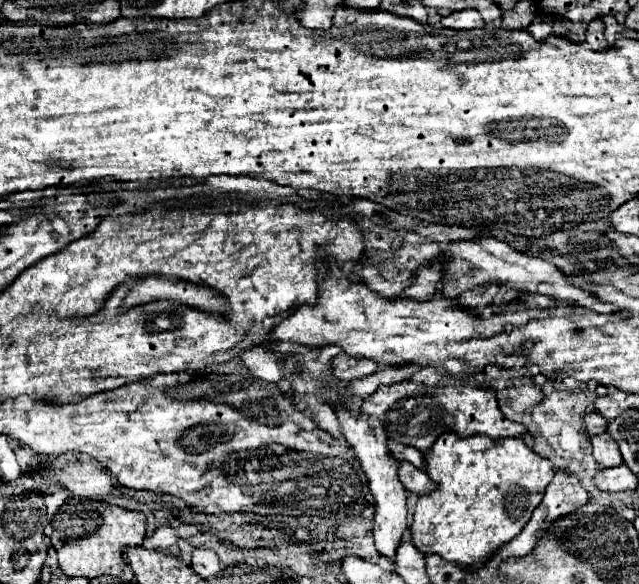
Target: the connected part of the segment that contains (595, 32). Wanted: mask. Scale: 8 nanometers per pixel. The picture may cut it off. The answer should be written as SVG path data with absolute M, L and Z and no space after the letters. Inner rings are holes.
M593 20L593 22L589 24L589 28L587 28L587 42L589 42L589 44L601 44L601 42L605 40L603 30L605 30L603 22L601 22L601 20Z

